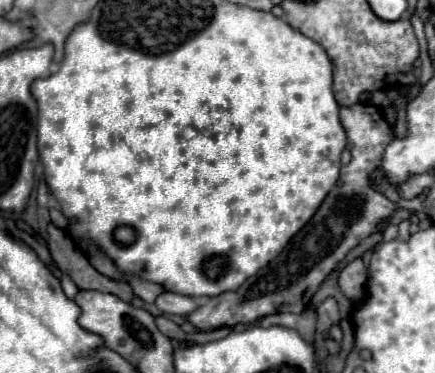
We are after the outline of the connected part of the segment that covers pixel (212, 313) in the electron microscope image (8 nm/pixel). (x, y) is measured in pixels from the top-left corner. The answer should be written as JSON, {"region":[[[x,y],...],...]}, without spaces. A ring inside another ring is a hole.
{"region":[[[355,103],[349,107],[341,107],[339,115],[347,131],[347,149],[351,151],[351,163],[341,167],[343,183],[329,191],[311,221],[297,235],[293,235],[293,239],[287,243],[277,259],[257,271],[237,291],[211,297],[203,307],[193,311],[187,319],[197,329],[209,331],[223,325],[249,325],[265,315],[283,311],[301,313],[307,307],[309,299],[315,295],[317,287],[341,263],[341,259],[345,259],[345,255],[355,249],[361,239],[375,233],[377,225],[395,211],[395,205],[381,191],[375,189],[371,179],[373,173],[381,169],[383,151],[393,139],[393,131],[383,119],[381,109],[371,103]]]}

